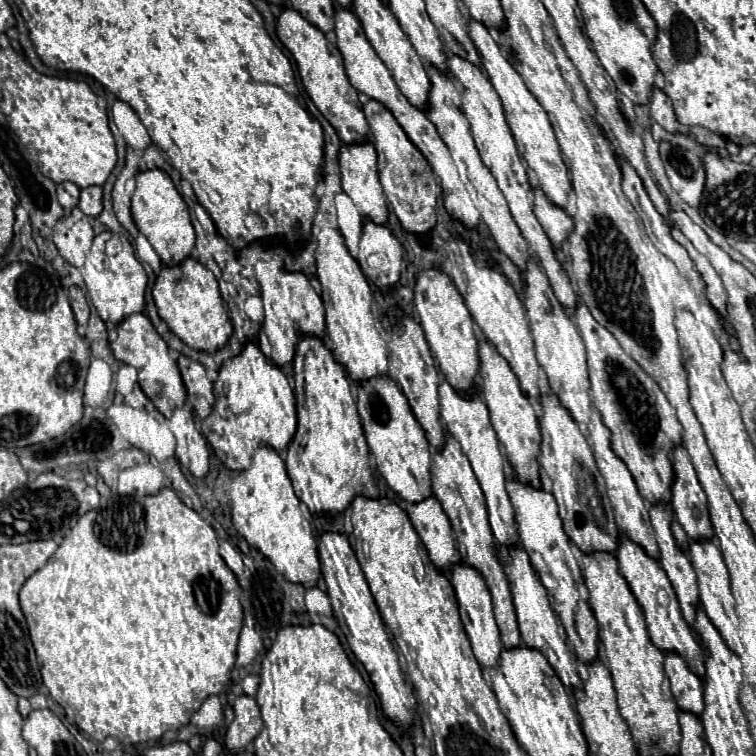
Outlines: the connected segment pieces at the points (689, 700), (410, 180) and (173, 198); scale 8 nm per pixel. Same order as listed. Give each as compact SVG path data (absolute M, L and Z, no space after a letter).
M668 653L664 659L664 671L670 679L670 689L680 711L696 717L704 711L704 687L702 681L688 669L684 659L676 653Z
M370 123L370 133L374 147L378 151L378 171L384 195L396 213L404 231L414 235L426 235L436 225L436 205L438 205L438 183L426 159L412 147L410 139L404 135L398 123Z
M154 169L136 175L136 191L132 195L132 217L136 221L138 231L152 243L152 247L160 255L162 265L180 265L192 253L196 235L190 221L188 205L182 201L180 193L164 171Z

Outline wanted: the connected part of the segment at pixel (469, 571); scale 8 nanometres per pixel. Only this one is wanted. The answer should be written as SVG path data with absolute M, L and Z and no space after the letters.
M460 563L452 569L450 581L454 585L464 631L470 639L472 651L474 651L480 667L496 667L500 661L500 653L502 653L502 641L500 641L500 629L498 629L498 625L494 621L494 613L492 613L492 597L488 595L488 587L486 587L484 579L480 579L480 573L476 569Z

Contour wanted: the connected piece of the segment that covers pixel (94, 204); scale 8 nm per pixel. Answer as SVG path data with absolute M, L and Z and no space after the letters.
M86 187L80 195L80 211L88 217L98 217L102 211L102 187Z

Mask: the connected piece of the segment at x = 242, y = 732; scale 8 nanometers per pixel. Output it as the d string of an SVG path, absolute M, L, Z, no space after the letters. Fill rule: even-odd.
M246 695L236 697L234 715L236 717L234 717L234 721L230 723L230 727L226 731L224 745L230 753L238 755L262 731L262 717L260 717L260 709L258 709L256 701L252 697L246 697Z

